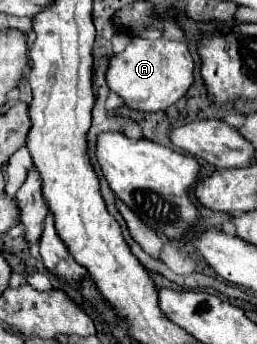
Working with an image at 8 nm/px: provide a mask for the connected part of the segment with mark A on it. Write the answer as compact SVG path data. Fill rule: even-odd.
M158 37L154 41L132 39L124 51L110 57L106 83L108 89L114 91L132 111L156 113L168 109L180 97L184 97L184 93L192 85L192 69L194 63L190 51L182 41L172 41L164 37Z

